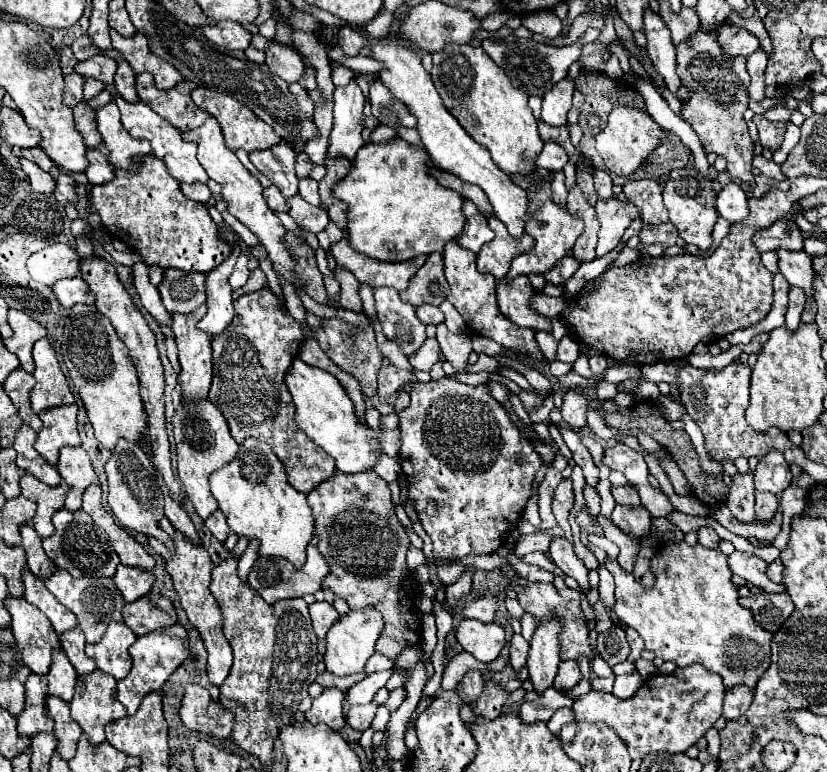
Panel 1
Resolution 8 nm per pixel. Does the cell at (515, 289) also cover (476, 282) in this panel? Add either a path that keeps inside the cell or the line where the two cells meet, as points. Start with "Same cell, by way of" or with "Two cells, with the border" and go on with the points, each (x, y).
Two cells, with the border (496, 280), (496, 300), (499, 311), (511, 323), (536, 332)

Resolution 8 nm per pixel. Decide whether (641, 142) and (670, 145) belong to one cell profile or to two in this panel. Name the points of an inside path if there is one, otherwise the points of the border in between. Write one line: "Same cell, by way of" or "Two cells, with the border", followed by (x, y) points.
Two cells, with the border (615, 175), (632, 175), (641, 166), (641, 163), (648, 159), (648, 156), (652, 154), (655, 147), (659, 145), (662, 130)

